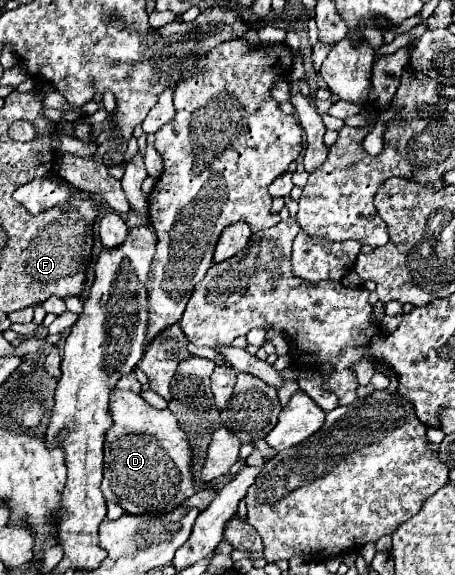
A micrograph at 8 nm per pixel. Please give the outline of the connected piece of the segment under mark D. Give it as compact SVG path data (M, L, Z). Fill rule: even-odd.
M112 389L108 407L114 425L104 439L104 479L106 501L118 503L132 515L156 515L176 509L196 493L188 437L180 431L170 409L156 409L138 393Z

